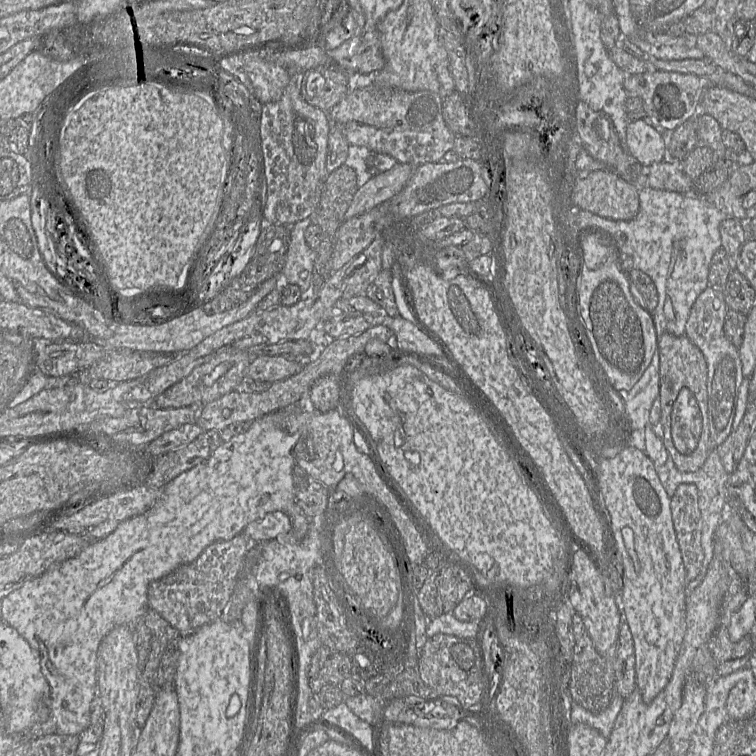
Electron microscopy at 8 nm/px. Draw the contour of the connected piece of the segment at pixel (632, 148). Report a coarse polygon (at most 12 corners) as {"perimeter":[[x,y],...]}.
{"perimeter":[[629,122],[628,153],[644,167],[665,159],[661,132]]}

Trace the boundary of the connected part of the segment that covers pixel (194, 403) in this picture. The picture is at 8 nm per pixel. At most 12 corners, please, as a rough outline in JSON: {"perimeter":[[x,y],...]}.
{"perimeter":[[226,348],[158,395],[200,407],[245,386],[254,358]]}

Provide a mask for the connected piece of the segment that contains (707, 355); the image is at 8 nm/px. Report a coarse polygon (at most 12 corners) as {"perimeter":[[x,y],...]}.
{"perimeter":[[722,289],[692,305],[685,336],[707,363],[710,451],[732,433],[744,378]]}

